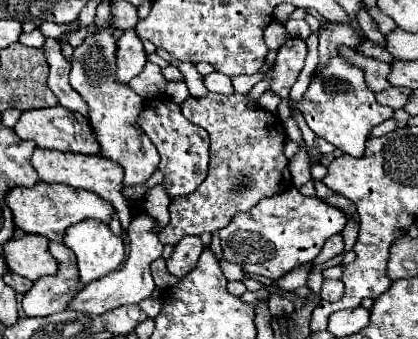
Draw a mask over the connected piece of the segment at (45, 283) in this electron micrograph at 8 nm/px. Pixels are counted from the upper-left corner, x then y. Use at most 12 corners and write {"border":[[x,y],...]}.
{"border":[[50,242],[60,260],[52,278],[38,278],[22,300],[26,316],[50,316],[82,288],[76,256]]}

